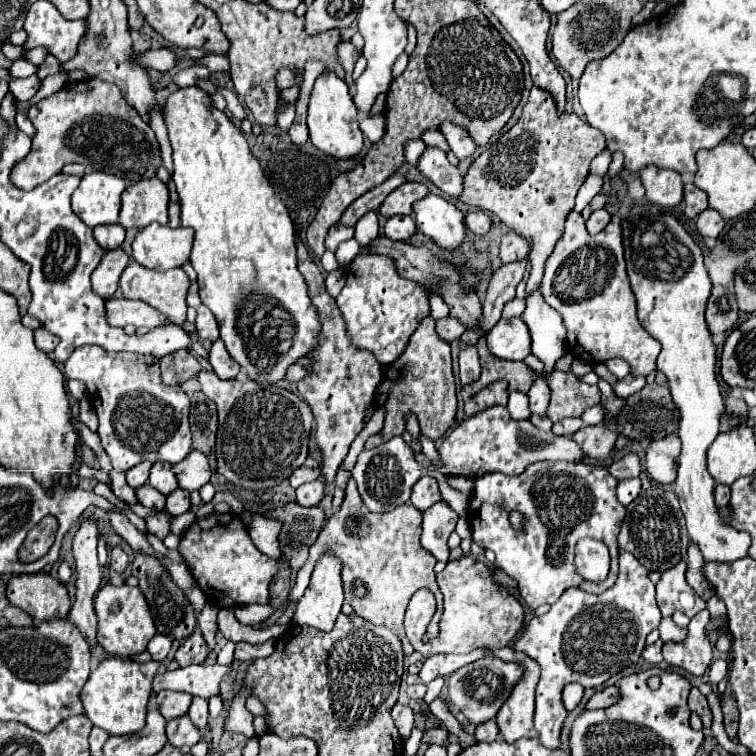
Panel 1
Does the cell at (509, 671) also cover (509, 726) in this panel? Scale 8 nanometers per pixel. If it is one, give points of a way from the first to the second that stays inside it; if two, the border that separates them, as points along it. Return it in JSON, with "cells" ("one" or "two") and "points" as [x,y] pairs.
{"cells":"two","points":[[492,655],[508,662],[520,661],[523,663],[524,671],[522,680],[516,684],[512,694],[504,702],[495,719]]}

